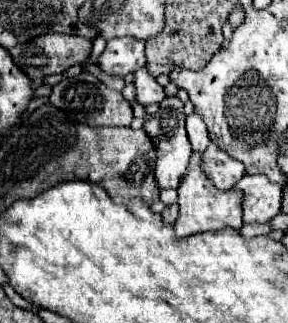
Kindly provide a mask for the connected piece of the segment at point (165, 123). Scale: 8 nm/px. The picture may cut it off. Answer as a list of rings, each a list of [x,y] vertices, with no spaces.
[[[165,96],[163,102],[159,104],[159,110],[145,120],[143,130],[151,136],[151,140],[155,142],[157,148],[157,166],[155,166],[155,178],[159,182],[159,188],[177,188],[181,176],[185,174],[185,168],[189,164],[189,156],[191,156],[191,144],[187,140],[187,132],[185,132],[185,110],[183,110],[183,102],[177,96]]]

